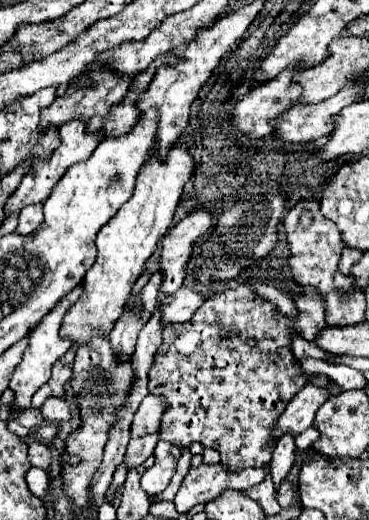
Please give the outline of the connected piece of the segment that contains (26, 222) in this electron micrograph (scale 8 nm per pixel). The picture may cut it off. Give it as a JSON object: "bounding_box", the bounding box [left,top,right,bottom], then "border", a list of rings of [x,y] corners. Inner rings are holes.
{"bounding_box":[16,205,42,235],"border":[[[28,205],[24,207],[24,211],[20,211],[16,233],[30,235],[32,231],[36,231],[40,221],[42,221],[42,205]]]}

